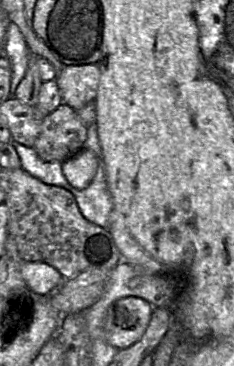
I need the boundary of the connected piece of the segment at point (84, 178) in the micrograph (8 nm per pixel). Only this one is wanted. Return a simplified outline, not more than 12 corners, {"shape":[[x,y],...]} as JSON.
{"shape":[[83,148],[62,163],[74,188],[84,189],[97,167],[95,153]]}

